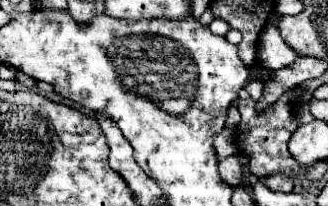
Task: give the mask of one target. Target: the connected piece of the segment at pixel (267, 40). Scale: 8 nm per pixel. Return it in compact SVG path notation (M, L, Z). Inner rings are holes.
M268 21L268 25L262 29L260 43L258 43L258 63L266 69L278 71L278 69L294 63L296 59L298 59L298 55L290 47L286 47L276 23Z

